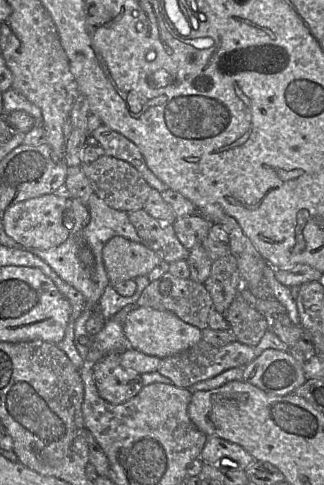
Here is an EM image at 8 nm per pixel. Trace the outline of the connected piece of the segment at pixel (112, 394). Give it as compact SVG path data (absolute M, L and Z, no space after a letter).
M109 353L93 365L93 378L99 396L110 404L122 404L143 387L141 374L120 364L121 353Z

